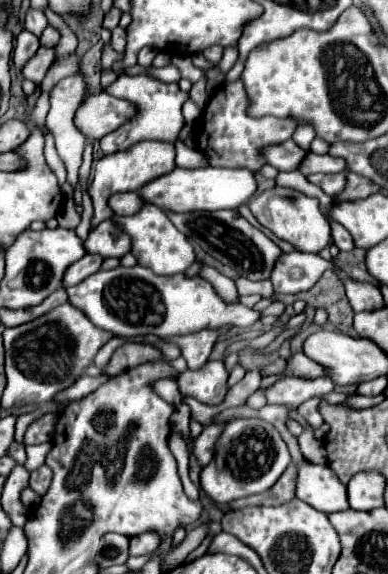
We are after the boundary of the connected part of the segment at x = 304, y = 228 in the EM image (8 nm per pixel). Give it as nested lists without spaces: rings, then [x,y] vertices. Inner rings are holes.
[[[287,187],[267,189],[249,201],[249,209],[263,227],[273,231],[279,239],[295,245],[299,251],[319,253],[331,239],[331,229],[327,219],[319,211],[319,201],[303,195],[301,191],[287,189]]]

